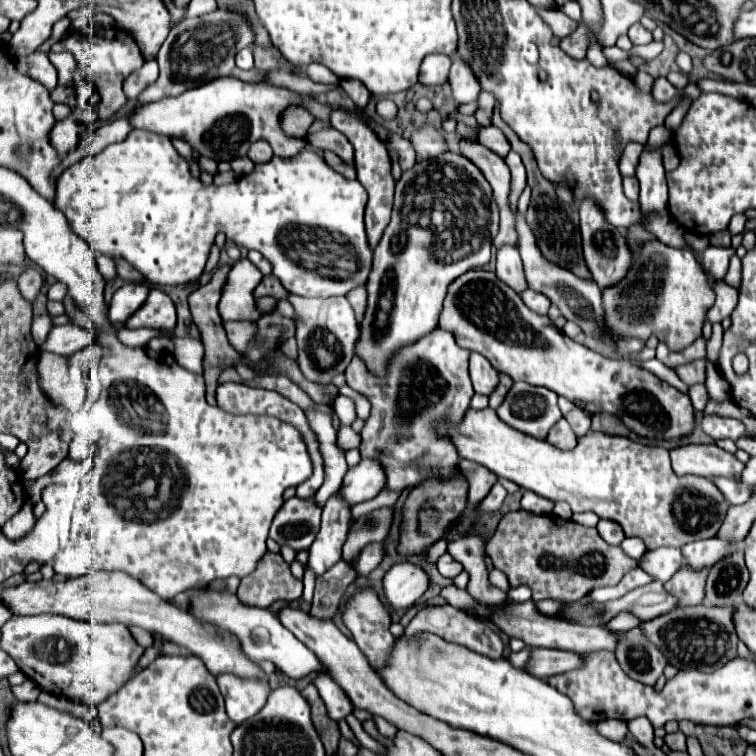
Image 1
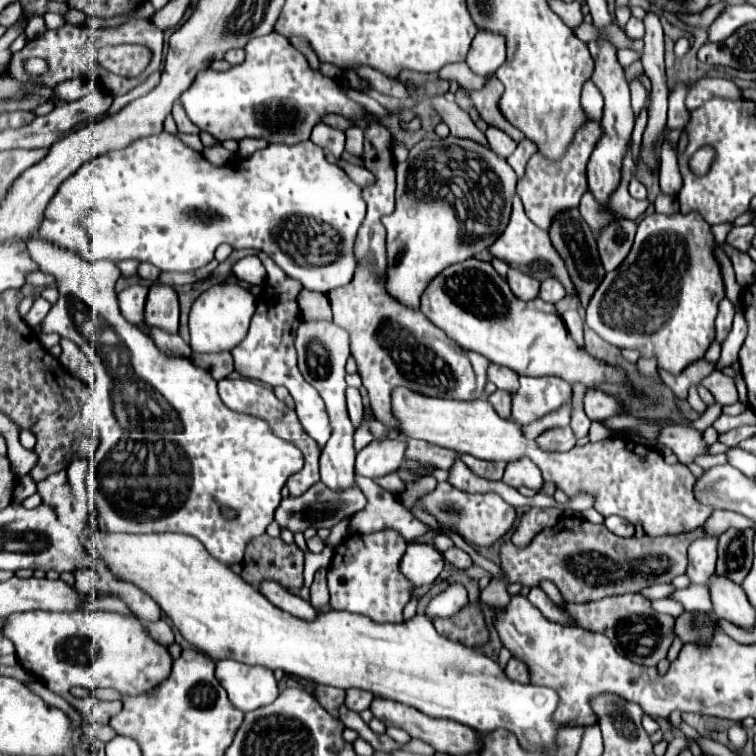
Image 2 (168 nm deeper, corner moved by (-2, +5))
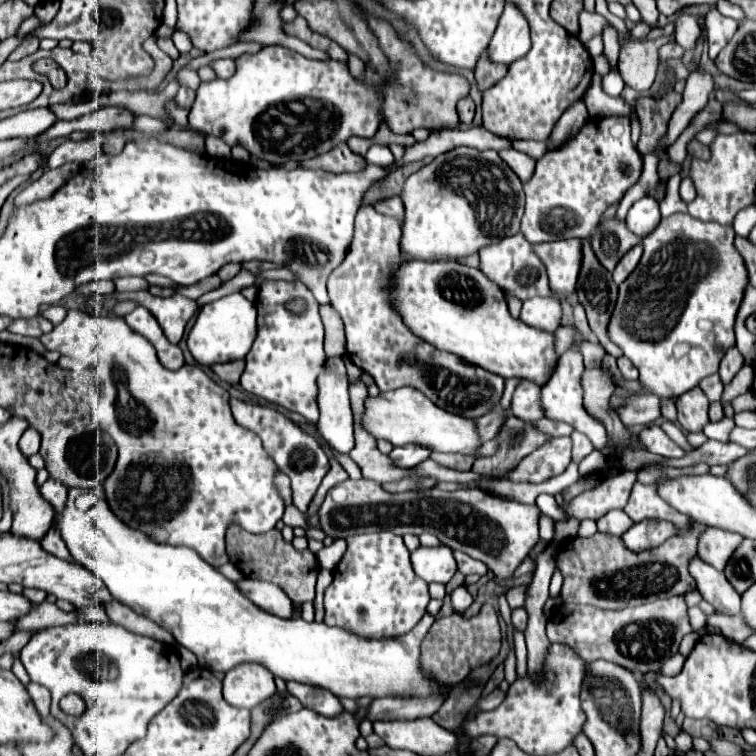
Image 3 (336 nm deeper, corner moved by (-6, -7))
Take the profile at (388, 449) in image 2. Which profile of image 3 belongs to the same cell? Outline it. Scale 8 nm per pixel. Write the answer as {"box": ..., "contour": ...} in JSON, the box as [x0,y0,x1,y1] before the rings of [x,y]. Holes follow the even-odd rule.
{"box":[388,444,430,468],"contour":[[[408,444],[408,446],[400,446],[394,448],[388,456],[390,460],[398,466],[398,468],[414,468],[416,464],[420,464],[422,460],[426,460],[430,456],[430,448],[422,448],[416,444]]]}

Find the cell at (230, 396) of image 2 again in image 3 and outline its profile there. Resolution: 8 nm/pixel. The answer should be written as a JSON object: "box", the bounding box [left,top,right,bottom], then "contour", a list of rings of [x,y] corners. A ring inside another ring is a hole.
{"box":[230,398,330,512],"contour":[[[230,398],[230,408],[234,414],[234,420],[252,430],[254,434],[258,434],[262,438],[262,444],[266,448],[266,452],[274,458],[274,462],[280,466],[280,470],[292,480],[292,502],[300,512],[308,510],[308,504],[312,502],[322,478],[326,476],[326,472],[330,470],[330,462],[324,454],[324,450],[320,448],[320,444],[304,434],[288,416],[284,416],[282,412],[278,412],[272,406],[262,406],[262,404],[252,404],[252,402],[244,402],[238,398]],[[296,452],[304,452],[304,454],[296,454]]]}

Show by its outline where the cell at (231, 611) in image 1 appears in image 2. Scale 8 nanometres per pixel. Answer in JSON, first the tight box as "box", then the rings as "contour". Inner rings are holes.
{"box":[66,460,558,752],"contour":[[[74,460],[74,464],[70,464],[70,468],[66,470],[68,472],[68,480],[72,484],[72,492],[74,492],[74,508],[76,508],[76,530],[80,534],[84,534],[88,538],[88,544],[96,544],[96,550],[98,554],[102,556],[104,564],[108,566],[108,570],[122,582],[130,582],[134,586],[138,586],[140,590],[144,590],[162,610],[164,614],[174,622],[174,626],[180,630],[180,634],[194,646],[198,648],[200,652],[208,654],[212,660],[222,660],[222,658],[234,658],[238,662],[246,662],[246,664],[262,664],[270,670],[284,670],[286,674],[296,674],[296,676],[302,676],[306,680],[312,680],[314,684],[326,684],[326,686],[336,686],[336,688],[362,688],[362,690],[370,690],[374,692],[376,696],[380,698],[388,698],[388,700],[394,700],[394,702],[400,702],[400,704],[406,704],[406,706],[414,706],[416,710],[424,712],[424,714],[430,714],[434,718],[448,718],[448,720],[454,720],[454,722],[460,722],[460,724],[466,724],[470,728],[474,728],[476,732],[482,732],[482,734],[488,734],[492,732],[494,728],[506,728],[510,732],[514,732],[520,740],[520,744],[528,750],[546,750],[546,752],[554,752],[554,736],[556,736],[556,730],[558,726],[552,722],[552,714],[554,714],[554,708],[558,706],[558,694],[552,690],[552,688],[534,688],[532,684],[514,684],[512,680],[506,680],[506,674],[504,670],[494,662],[490,660],[488,656],[484,656],[482,652],[476,652],[476,650],[470,650],[462,644],[456,644],[456,642],[450,642],[446,640],[444,636],[440,636],[436,632],[436,628],[432,626],[430,618],[426,614],[416,614],[414,618],[406,620],[406,622],[400,622],[400,624],[378,624],[362,614],[352,614],[352,612],[336,612],[336,610],[330,610],[330,612],[318,612],[316,618],[312,622],[306,622],[306,620],[300,620],[296,616],[290,616],[288,612],[284,610],[278,610],[272,602],[268,602],[266,596],[262,596],[254,586],[250,586],[248,582],[242,580],[240,574],[234,574],[226,564],[214,560],[204,544],[200,540],[196,540],[194,536],[186,536],[186,534],[170,534],[170,532],[162,532],[162,534],[116,534],[116,532],[102,532],[96,524],[96,506],[94,502],[90,500],[90,494],[88,494],[88,488],[86,488],[86,480],[84,480],[84,468],[76,468],[78,464],[82,464],[86,460]]]}

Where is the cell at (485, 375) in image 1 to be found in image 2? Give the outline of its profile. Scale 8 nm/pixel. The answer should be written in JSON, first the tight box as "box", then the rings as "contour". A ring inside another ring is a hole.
{"box":[488,364,518,394],"contour":[[[490,364],[488,368],[488,380],[494,382],[500,390],[506,390],[510,394],[514,394],[518,390],[518,374],[506,366],[498,366],[498,364]]]}

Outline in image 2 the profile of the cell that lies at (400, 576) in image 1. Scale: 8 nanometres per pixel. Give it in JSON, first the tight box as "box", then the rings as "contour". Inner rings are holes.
{"box":[400,542,446,588],"contour":[[[414,542],[414,544],[408,544],[400,570],[410,582],[414,582],[414,586],[420,588],[420,586],[432,584],[442,572],[444,564],[446,562],[442,552],[438,552],[434,546]]]}

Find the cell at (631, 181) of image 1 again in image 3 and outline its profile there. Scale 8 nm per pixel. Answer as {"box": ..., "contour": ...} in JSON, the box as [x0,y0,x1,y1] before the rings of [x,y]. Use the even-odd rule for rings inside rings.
{"box":[626,196,660,236],"contour":[[[650,196],[646,198],[640,198],[632,204],[632,208],[628,210],[628,216],[626,216],[626,222],[628,222],[628,228],[638,234],[638,236],[646,236],[648,232],[652,232],[658,222],[660,222],[660,210],[658,210],[658,202]]]}

